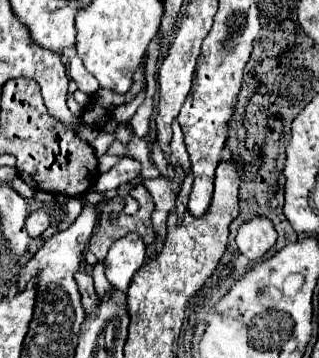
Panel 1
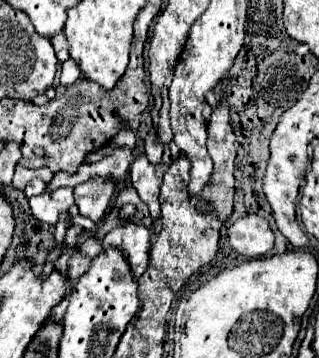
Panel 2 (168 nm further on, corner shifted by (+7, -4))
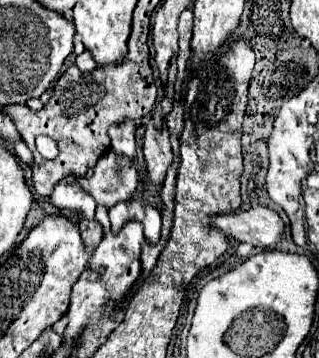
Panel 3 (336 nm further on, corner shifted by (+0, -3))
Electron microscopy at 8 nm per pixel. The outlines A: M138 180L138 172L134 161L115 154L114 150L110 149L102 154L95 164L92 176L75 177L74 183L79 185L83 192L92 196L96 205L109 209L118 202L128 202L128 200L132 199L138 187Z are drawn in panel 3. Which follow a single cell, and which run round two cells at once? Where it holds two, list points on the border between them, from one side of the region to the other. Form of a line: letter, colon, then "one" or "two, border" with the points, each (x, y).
A: one

